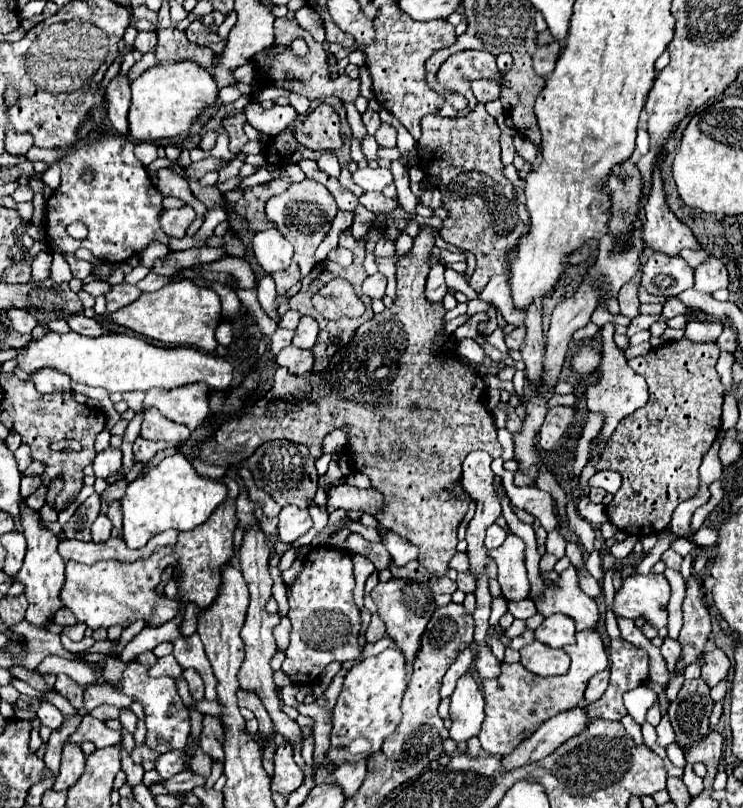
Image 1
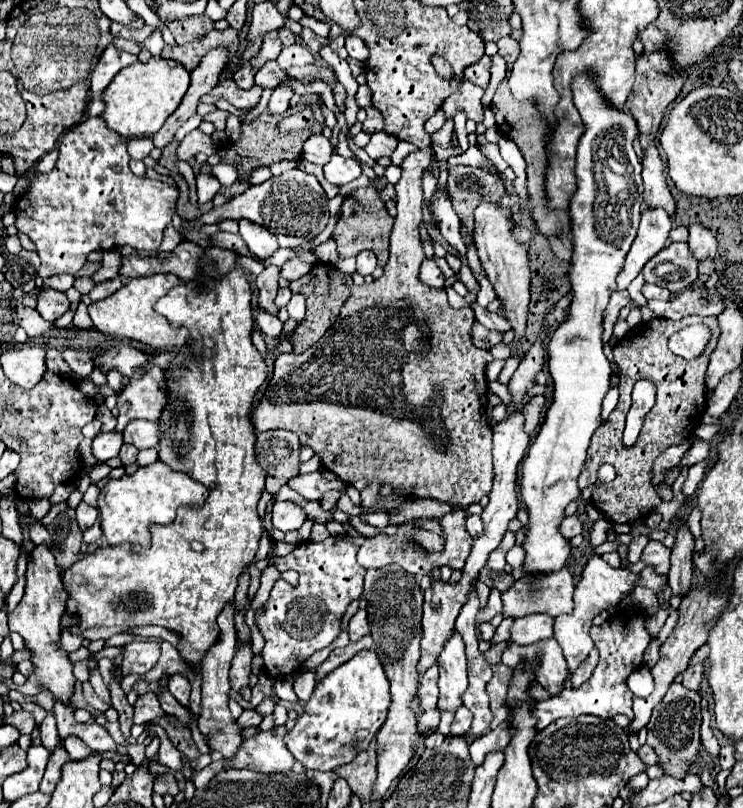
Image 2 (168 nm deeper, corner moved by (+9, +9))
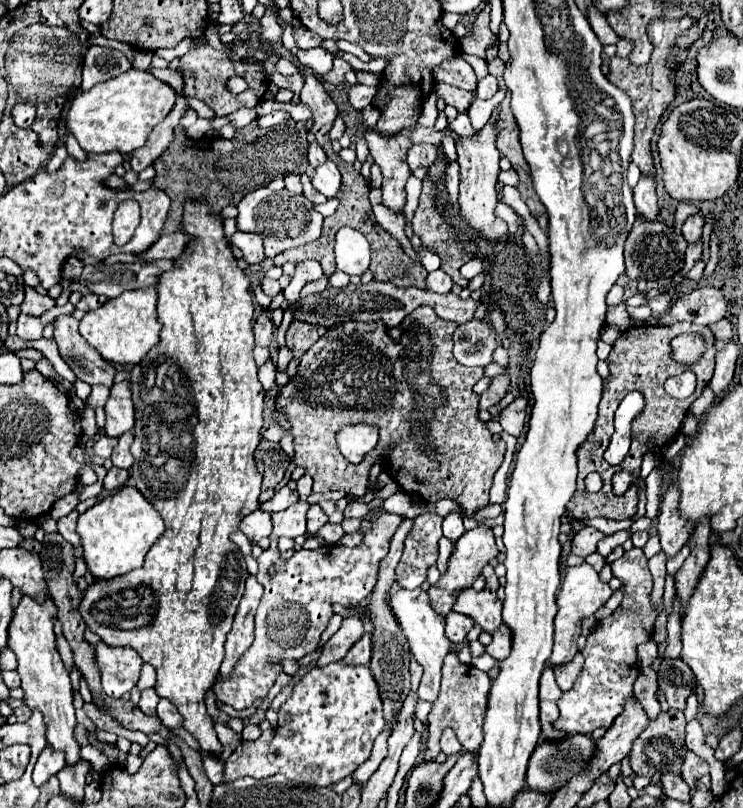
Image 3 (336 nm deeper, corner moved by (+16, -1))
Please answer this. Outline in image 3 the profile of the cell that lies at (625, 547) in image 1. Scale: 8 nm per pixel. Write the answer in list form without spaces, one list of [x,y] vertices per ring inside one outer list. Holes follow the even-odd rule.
[[[582,528],[578,534],[572,536],[572,554],[586,558],[588,554],[596,552],[598,540],[602,540],[604,534],[596,528]]]

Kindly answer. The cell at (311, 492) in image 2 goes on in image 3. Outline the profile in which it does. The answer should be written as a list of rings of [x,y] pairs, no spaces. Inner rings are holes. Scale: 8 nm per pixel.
[[[284,486],[284,488],[276,490],[276,494],[274,494],[270,500],[262,502],[262,504],[260,504],[260,510],[272,514],[272,512],[286,510],[288,506],[292,506],[292,504],[296,504],[296,502],[298,502],[298,492],[294,492],[294,490],[290,490],[288,486]]]

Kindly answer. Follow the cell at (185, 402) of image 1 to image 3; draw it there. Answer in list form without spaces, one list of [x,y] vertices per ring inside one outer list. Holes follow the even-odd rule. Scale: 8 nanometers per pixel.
[[[128,382],[114,384],[110,390],[110,398],[106,402],[106,434],[120,436],[134,426],[134,406],[130,398]]]

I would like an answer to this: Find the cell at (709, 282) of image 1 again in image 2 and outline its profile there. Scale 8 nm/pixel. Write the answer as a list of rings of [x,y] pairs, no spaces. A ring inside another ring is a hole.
[[[701,224],[689,226],[689,248],[695,252],[697,262],[717,256],[717,242],[715,242],[713,234]]]

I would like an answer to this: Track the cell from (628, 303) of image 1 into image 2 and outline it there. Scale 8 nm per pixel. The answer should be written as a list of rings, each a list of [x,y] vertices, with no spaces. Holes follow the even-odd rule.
[[[663,208],[643,210],[637,238],[633,240],[631,250],[627,252],[627,260],[623,264],[623,272],[619,272],[617,278],[617,290],[627,290],[627,286],[631,284],[631,280],[635,280],[643,266],[665,246],[671,228],[673,222]]]

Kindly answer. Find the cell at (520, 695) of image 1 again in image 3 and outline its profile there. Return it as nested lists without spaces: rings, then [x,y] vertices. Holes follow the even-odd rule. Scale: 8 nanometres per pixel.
[[[586,562],[580,566],[568,566],[566,574],[564,574],[564,582],[560,586],[560,592],[556,596],[558,602],[558,614],[554,620],[554,648],[552,648],[552,656],[550,662],[560,666],[566,664],[574,658],[574,654],[578,652],[576,640],[580,636],[580,622],[586,616],[592,616],[608,598],[610,598],[612,590],[608,588],[608,584],[600,582],[596,570],[592,566],[588,566]]]

